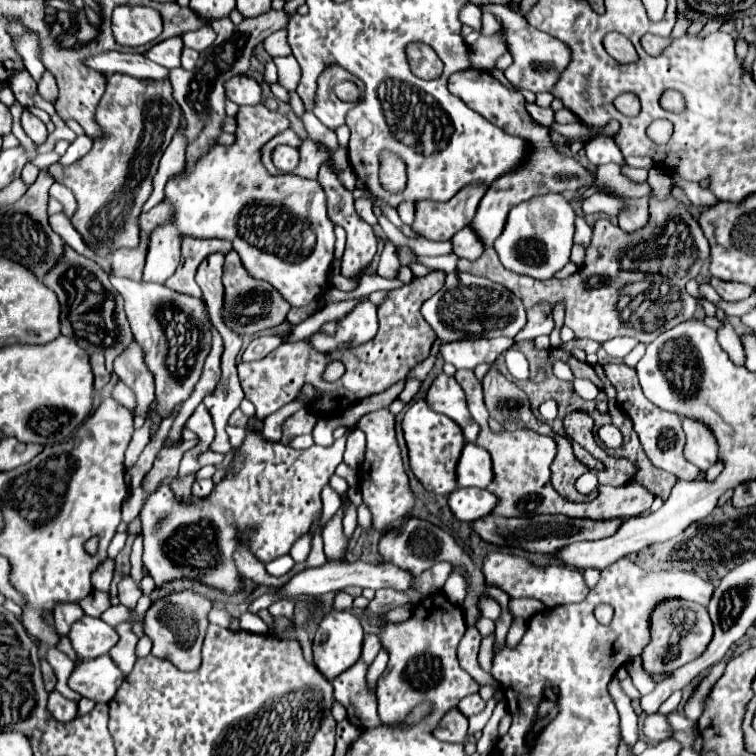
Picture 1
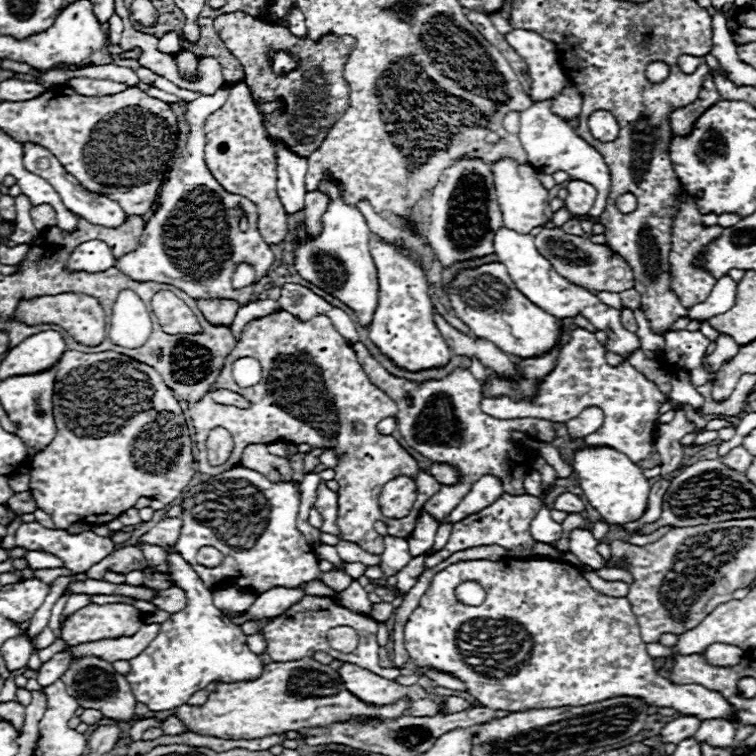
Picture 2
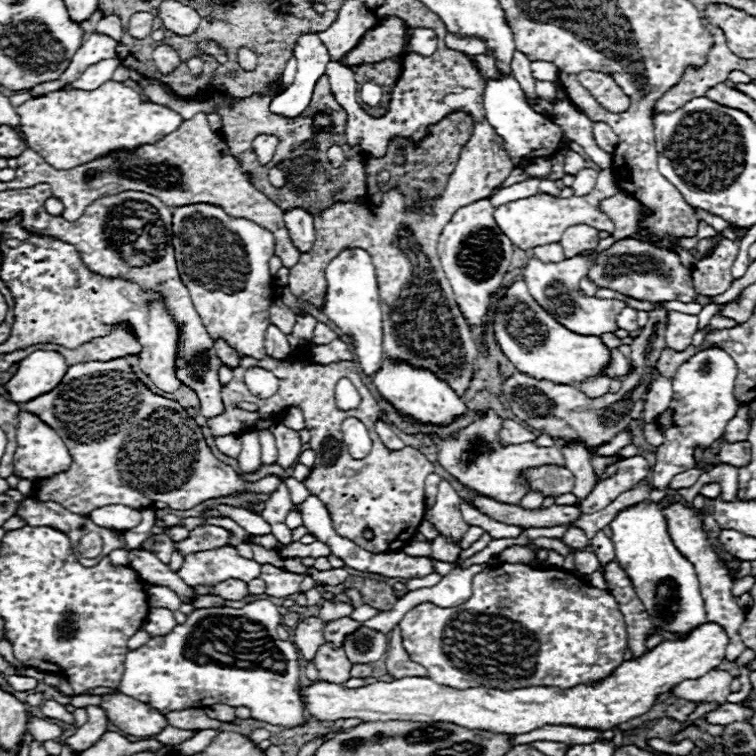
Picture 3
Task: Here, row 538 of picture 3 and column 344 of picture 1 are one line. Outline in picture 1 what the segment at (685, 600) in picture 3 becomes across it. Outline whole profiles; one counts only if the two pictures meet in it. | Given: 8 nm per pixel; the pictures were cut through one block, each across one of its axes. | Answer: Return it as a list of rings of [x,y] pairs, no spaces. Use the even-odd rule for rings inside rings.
[[[338,610],[328,612],[328,616],[320,622],[312,644],[316,668],[328,680],[334,680],[358,662],[362,640],[364,630],[354,614]]]

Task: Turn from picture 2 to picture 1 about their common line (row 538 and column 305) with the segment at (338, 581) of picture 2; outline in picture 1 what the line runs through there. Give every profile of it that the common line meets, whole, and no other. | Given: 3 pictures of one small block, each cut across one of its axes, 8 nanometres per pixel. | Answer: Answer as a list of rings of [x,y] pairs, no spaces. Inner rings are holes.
[[[264,104],[240,106],[236,114],[236,140],[230,146],[210,146],[210,150],[200,156],[192,168],[174,174],[166,184],[166,198],[174,206],[174,220],[168,226],[160,226],[150,236],[150,248],[144,266],[144,282],[164,284],[180,264],[180,234],[196,234],[196,238],[226,238],[238,252],[242,266],[250,276],[266,280],[272,284],[280,296],[290,306],[306,306],[324,296],[328,290],[328,268],[332,264],[334,252],[334,222],[328,218],[326,194],[318,180],[308,180],[302,176],[272,176],[262,164],[262,144],[272,140],[276,134],[290,128],[284,114],[268,110]]]

